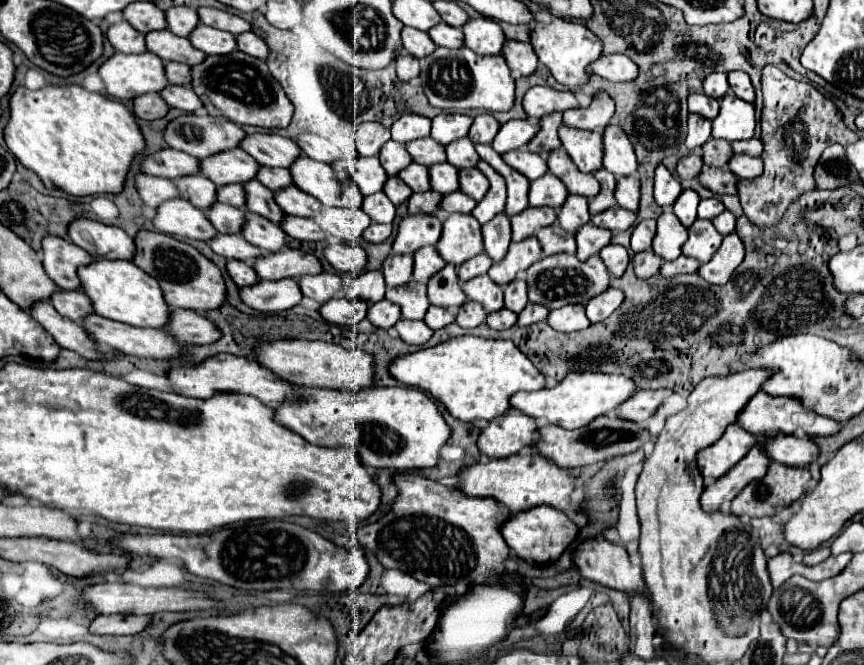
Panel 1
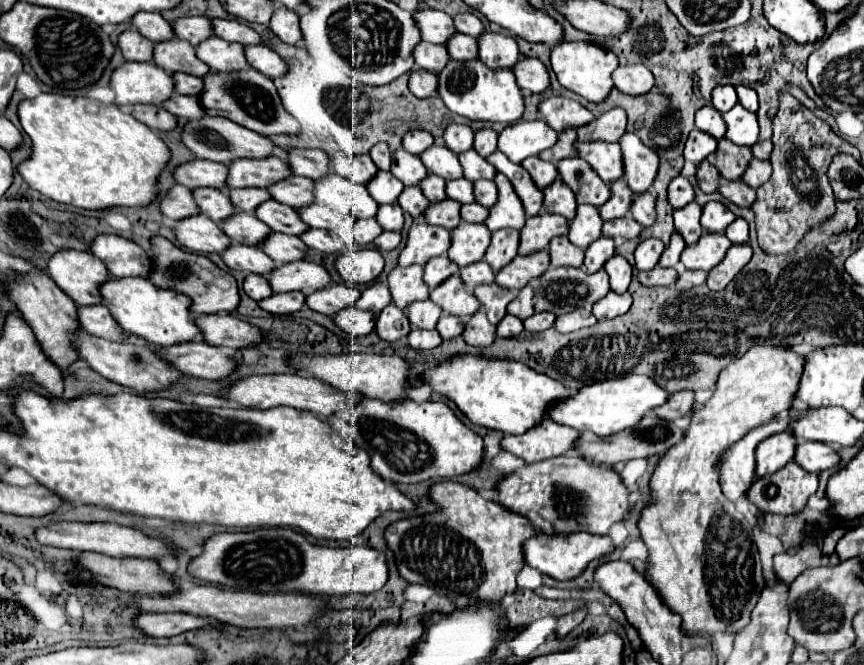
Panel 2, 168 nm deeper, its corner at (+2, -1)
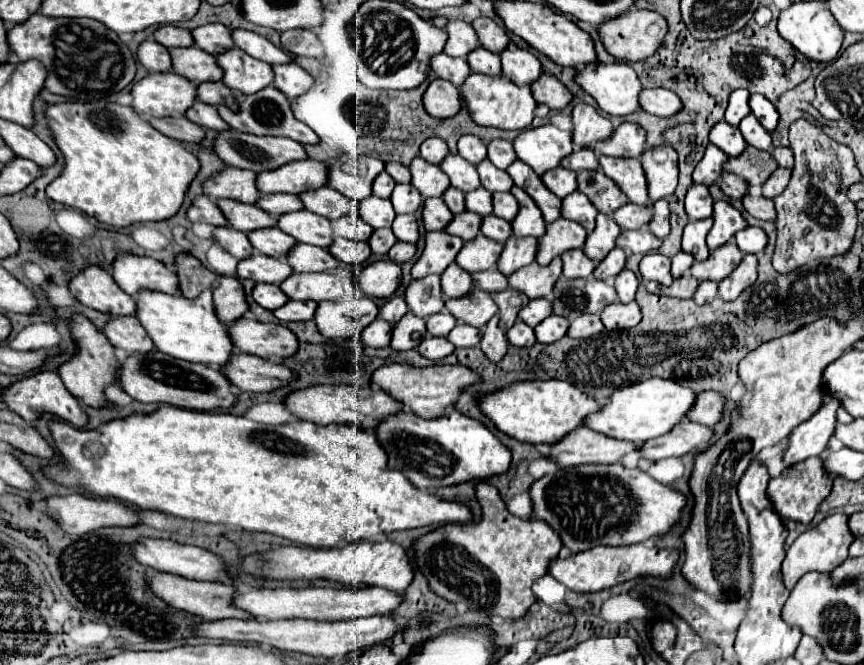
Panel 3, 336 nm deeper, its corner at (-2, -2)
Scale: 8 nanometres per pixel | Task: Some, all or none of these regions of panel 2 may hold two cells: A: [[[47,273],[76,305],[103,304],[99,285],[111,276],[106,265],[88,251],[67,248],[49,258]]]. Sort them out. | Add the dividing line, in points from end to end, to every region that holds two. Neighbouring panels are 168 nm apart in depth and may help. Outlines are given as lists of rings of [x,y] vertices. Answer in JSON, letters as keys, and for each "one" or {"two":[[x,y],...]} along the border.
{"A":"one"}

